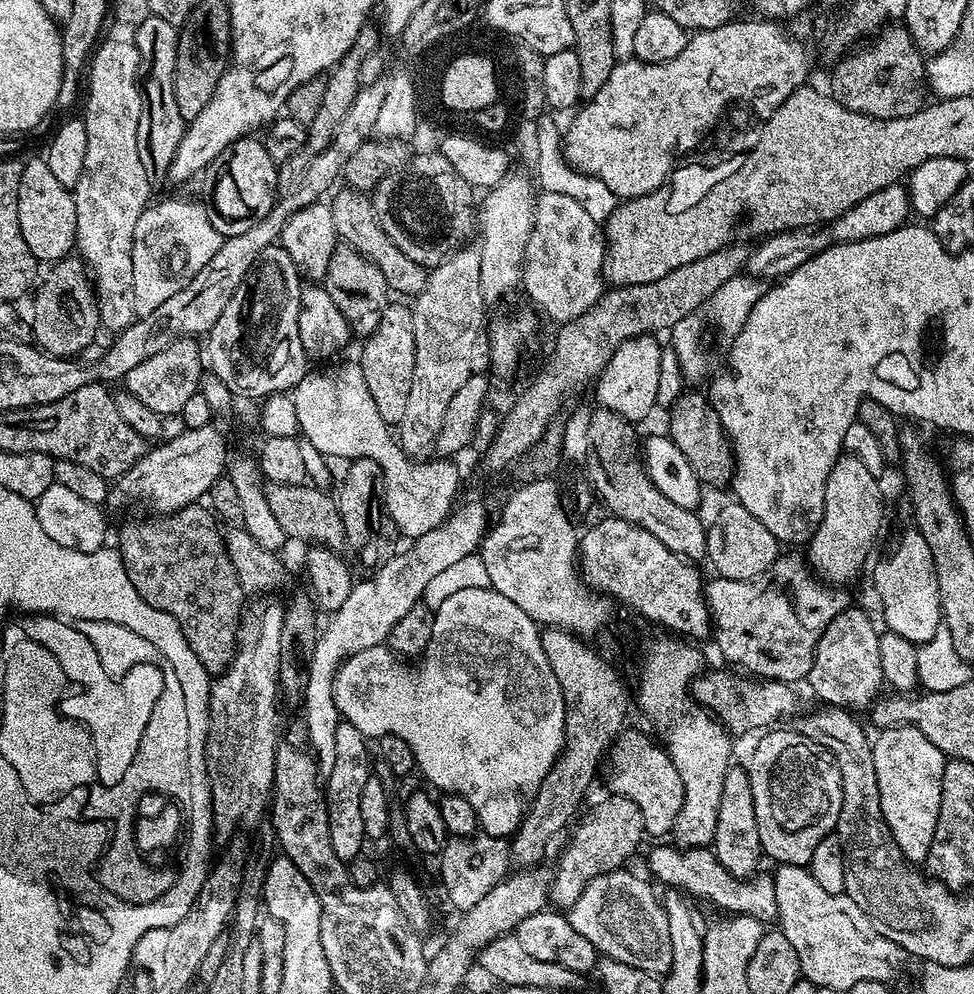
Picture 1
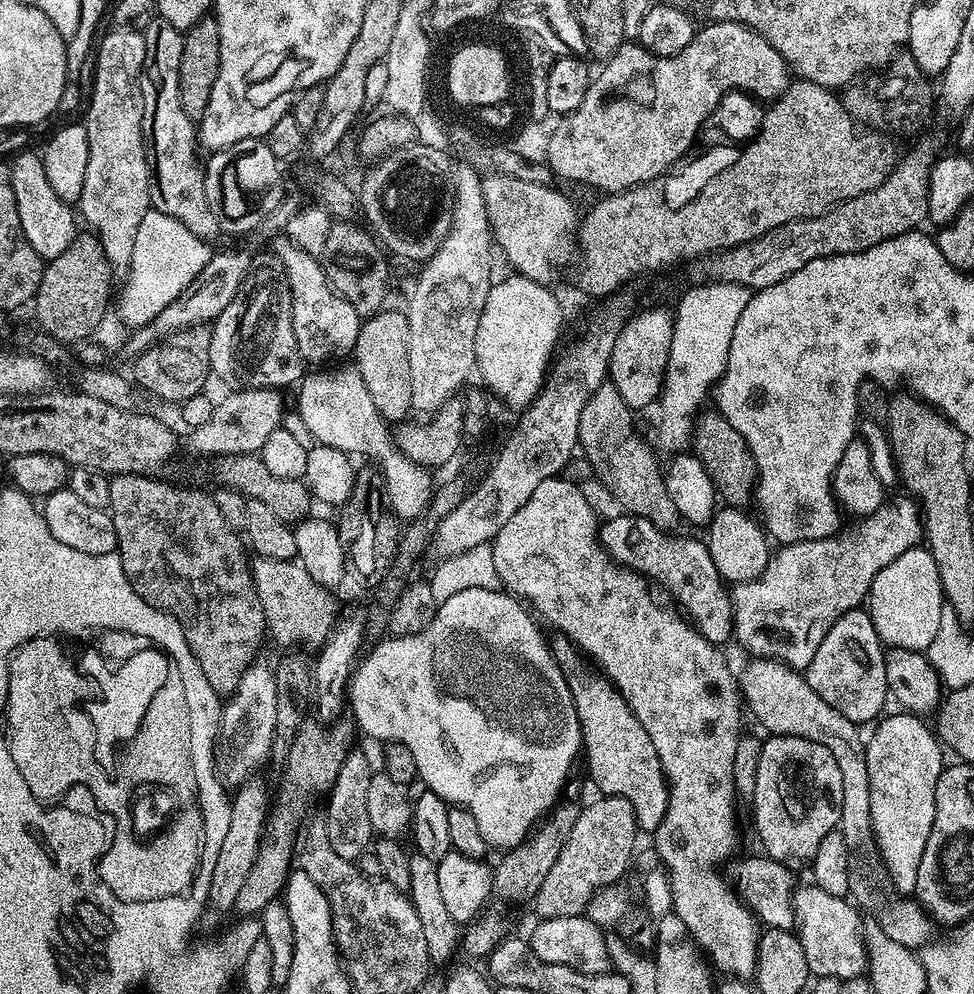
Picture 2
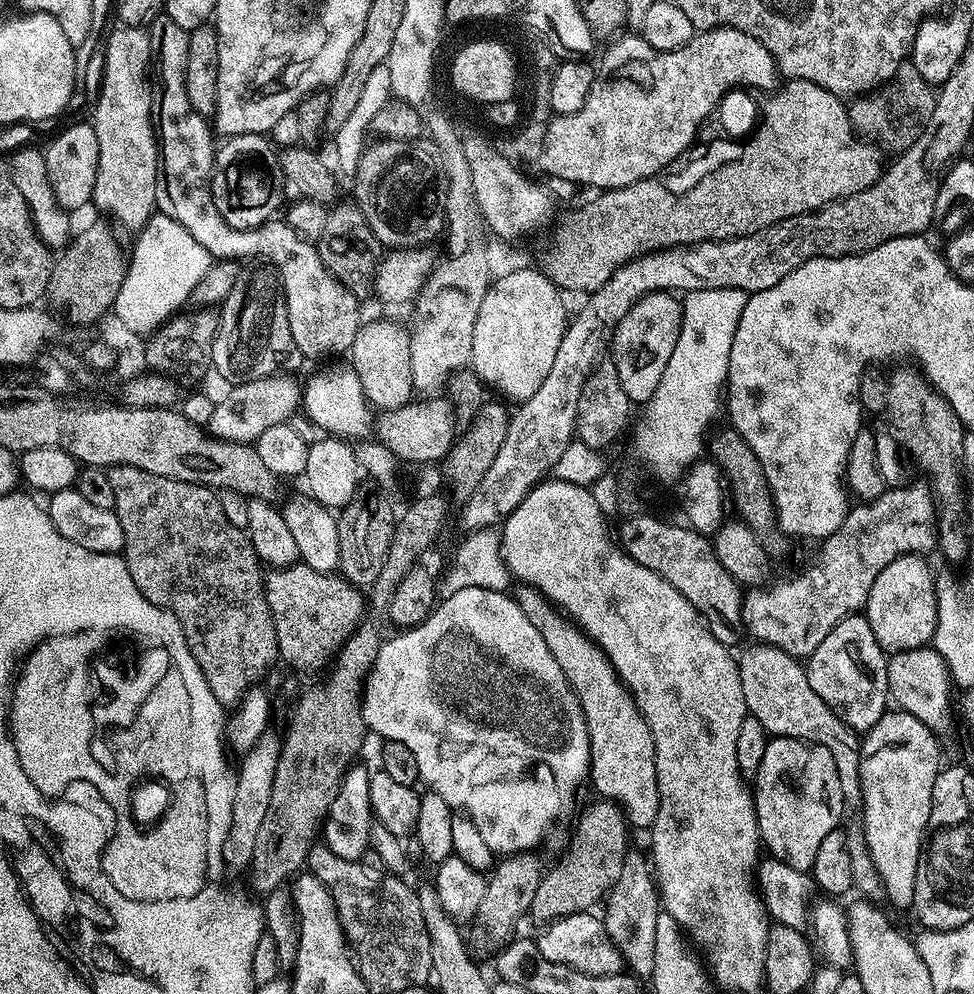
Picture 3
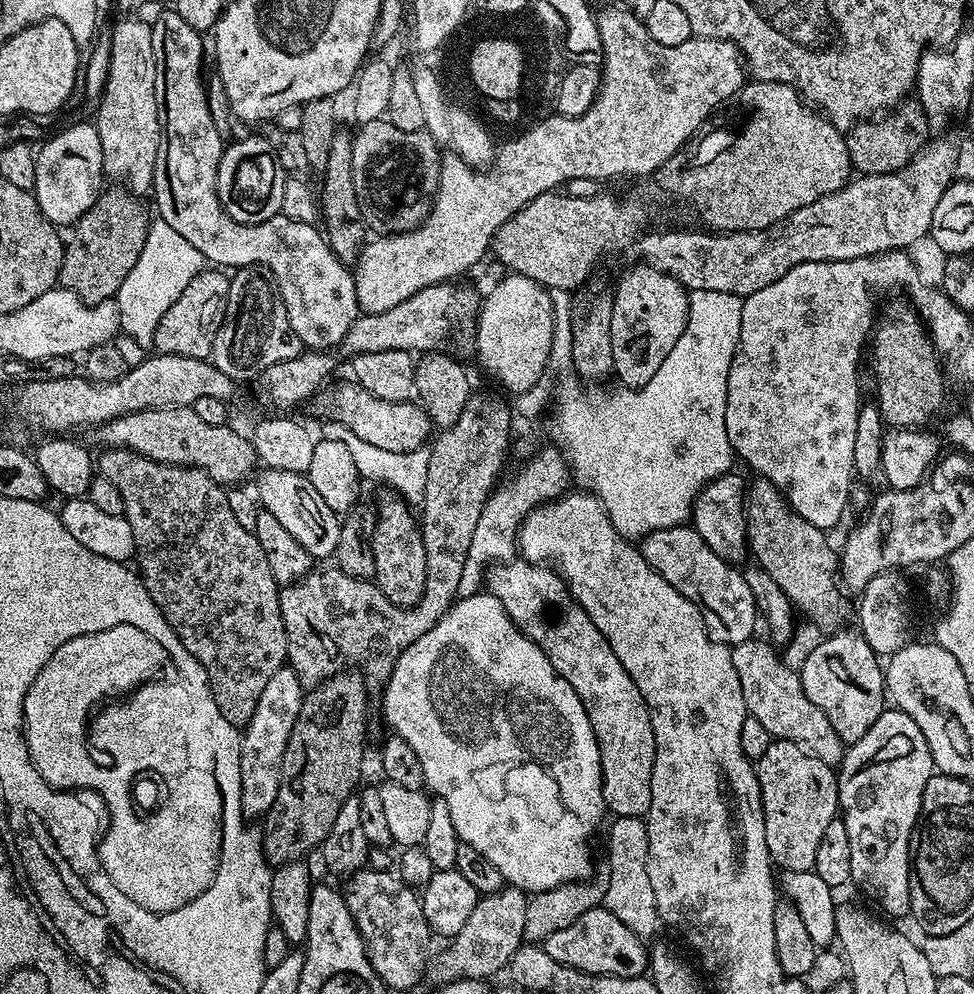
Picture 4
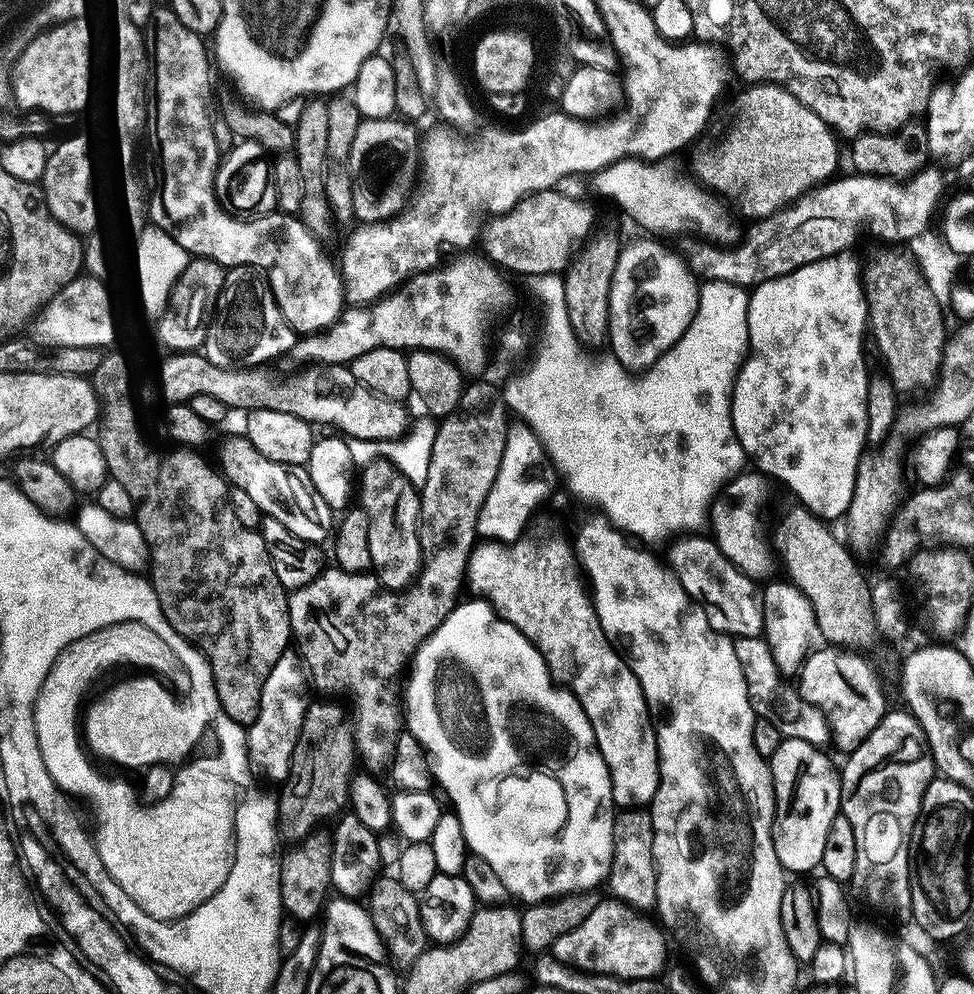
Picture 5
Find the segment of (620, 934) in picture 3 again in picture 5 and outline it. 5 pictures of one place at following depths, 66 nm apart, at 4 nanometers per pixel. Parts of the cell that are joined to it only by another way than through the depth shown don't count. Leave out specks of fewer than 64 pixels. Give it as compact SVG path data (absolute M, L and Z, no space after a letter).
M621 809L613 817L612 849L612 868L608 879L611 895L638 910L653 909L657 886L656 864L653 862L653 820L649 809Z

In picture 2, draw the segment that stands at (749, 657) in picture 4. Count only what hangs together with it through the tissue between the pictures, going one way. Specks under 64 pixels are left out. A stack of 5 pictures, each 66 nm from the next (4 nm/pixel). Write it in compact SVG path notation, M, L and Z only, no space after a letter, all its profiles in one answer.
M752 658L749 661L744 673L739 673L738 687L747 711L749 708L756 715L756 720L765 728L765 733L773 736L801 736L810 742L818 742L818 746L826 746L826 750L834 754L834 762L838 762L838 770L842 770L844 797L838 830L842 838L846 838L848 854L854 861L854 871L848 887L851 899L861 909L872 907L871 915L874 920L894 942L913 950L923 948L933 939L933 921L915 899L890 890L888 873L884 871L872 834L870 786L864 761L866 744L862 736L860 740L861 729L850 722L850 718L838 714L834 706L822 702L822 698L818 698L818 694L797 669L788 667L780 660Z

